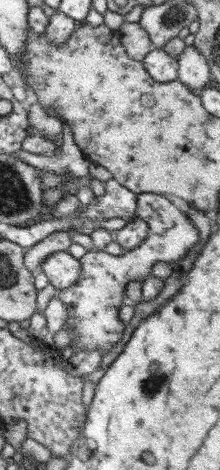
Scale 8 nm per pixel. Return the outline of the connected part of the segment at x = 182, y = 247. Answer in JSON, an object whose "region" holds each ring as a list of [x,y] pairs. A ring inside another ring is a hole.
{"region":[[[142,193],[136,194],[136,217],[142,219],[148,225],[146,238],[138,244],[130,252],[125,252],[124,255],[109,255],[103,250],[88,251],[80,257],[80,273],[78,279],[72,282],[72,285],[64,289],[57,290],[55,296],[62,302],[66,310],[66,330],[72,332],[71,342],[59,349],[61,359],[67,360],[76,351],[94,351],[101,349],[104,353],[110,351],[112,346],[122,338],[124,332],[124,324],[120,321],[116,314],[121,305],[120,300],[124,295],[126,284],[129,281],[142,282],[150,275],[150,268],[156,262],[177,263],[184,258],[188,251],[192,251],[192,247],[198,242],[198,231],[184,213],[174,208],[168,199],[161,195]]]}

